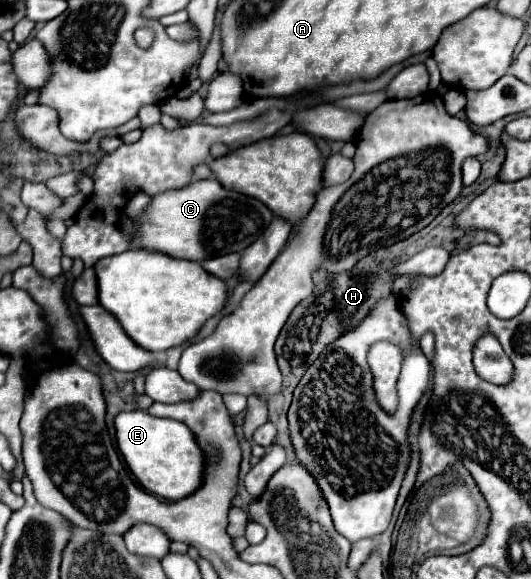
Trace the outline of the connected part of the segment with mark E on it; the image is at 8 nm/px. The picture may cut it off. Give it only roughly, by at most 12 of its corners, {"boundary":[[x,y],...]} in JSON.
{"boundary":[[139,409],[115,439],[145,491],[177,501],[201,485],[187,425]]}

